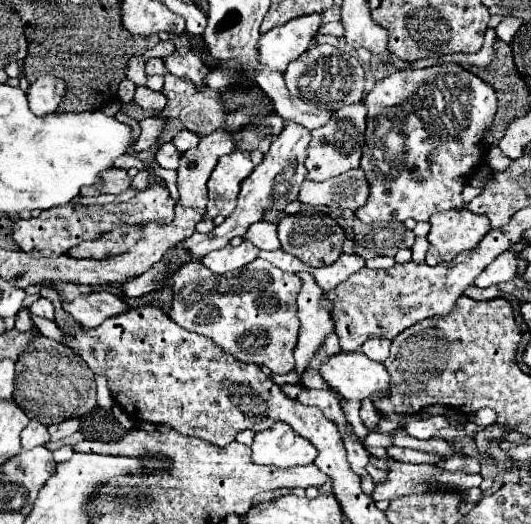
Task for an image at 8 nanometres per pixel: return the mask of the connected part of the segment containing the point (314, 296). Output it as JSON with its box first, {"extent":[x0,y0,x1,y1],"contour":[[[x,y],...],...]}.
{"extent":[295,273,335,375],"contour":[[[299,273],[303,279],[303,287],[297,297],[299,305],[299,341],[295,347],[295,371],[303,375],[309,359],[315,355],[323,339],[335,331],[331,321],[331,313],[327,309],[327,299],[323,299],[323,291],[317,287],[315,279],[309,273]]]}

